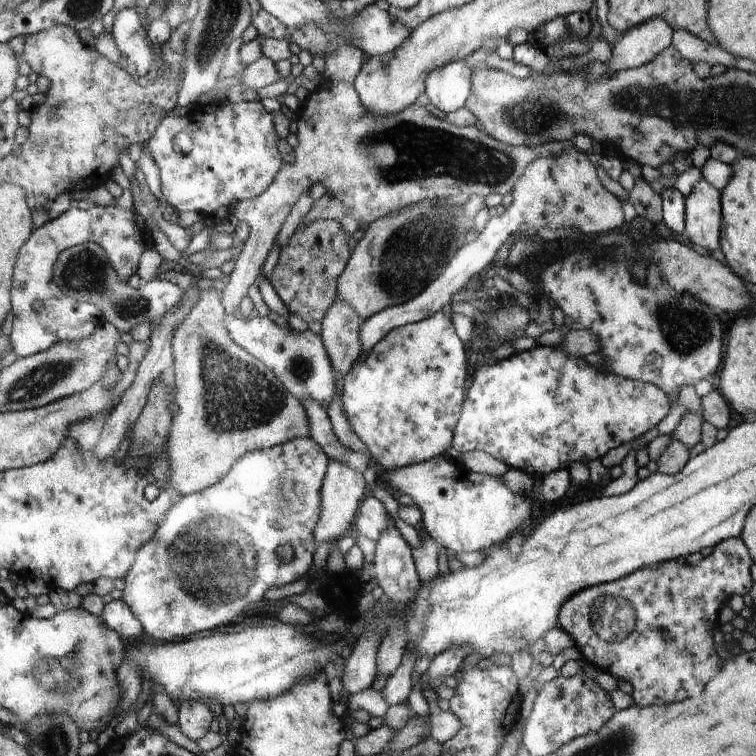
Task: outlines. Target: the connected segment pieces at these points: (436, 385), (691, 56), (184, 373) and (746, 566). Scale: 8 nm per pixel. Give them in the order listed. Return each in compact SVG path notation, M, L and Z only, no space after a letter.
M438 311L427 319L394 328L375 348L366 352L344 378L342 406L352 430L366 444L383 473L392 472L435 459L446 450L446 446L454 443L452 432L455 432L462 414L460 404L464 400L464 382L466 354L462 340L454 332L450 319L444 316L444 312Z
M674 30L674 38L671 40L672 47L675 47L686 60L692 62L708 62L710 65L724 64L732 69L734 58L728 56L720 46L712 46L708 42L702 42L698 36L694 36L688 30Z
M209 287L207 295L192 308L187 319L174 330L171 342L173 367L175 368L174 402L176 410L168 430L166 448L170 464L170 486L180 494L190 495L220 482L230 472L232 464L238 462L247 452L272 448L295 438L311 436L307 410L300 399L291 395L259 358L232 340L228 332L228 313L224 308L222 294Z
M741 537L731 538L730 540L723 540L718 546L714 547L714 550L710 556L702 557L702 560L698 564L691 565L687 562L680 564L676 561L668 561L660 566L650 568L640 568L638 571L633 571L630 575L624 576L624 579L618 579L610 583L604 583L603 585L592 586L590 588L584 588L580 592L576 592L575 596L572 596L569 600L564 602L563 608L560 608L558 626L566 631L572 640L576 643L576 647L582 653L583 659L586 663L593 665L598 669L598 672L606 672L616 678L616 680L624 680L624 682L630 682L632 684L633 698L636 705L641 707L646 706L662 706L662 704L672 704L672 702L680 702L680 700L687 700L688 698L698 696L706 682L710 682L722 668L724 660L720 658L720 654L716 652L716 646L714 646L714 630L718 628L718 614L720 614L720 608L734 596L734 594L748 594L752 584L755 582L751 576L753 560L750 553L746 548Z

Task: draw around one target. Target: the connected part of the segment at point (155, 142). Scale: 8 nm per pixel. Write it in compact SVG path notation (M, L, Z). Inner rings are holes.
M226 99L209 105L197 104L194 112L184 116L164 117L145 149L160 171L163 199L178 213L192 210L211 220L219 209L230 215L244 200L255 199L271 186L282 170L276 140L278 134L274 130L272 116L262 108L260 100L232 103Z

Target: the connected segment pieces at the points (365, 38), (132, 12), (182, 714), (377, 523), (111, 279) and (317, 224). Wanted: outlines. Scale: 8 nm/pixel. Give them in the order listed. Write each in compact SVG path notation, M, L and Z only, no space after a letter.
M370 4L352 20L354 26L354 46L358 47L363 53L371 56L382 56L392 50L396 50L402 42L410 36L411 32L398 20L394 20L388 11L381 10L377 5Z
M134 7L124 8L116 14L111 36L120 50L123 64L130 56L130 62L136 66L138 76L144 81L152 68L154 52L152 42L148 40L148 33Z
M198 700L181 702L178 707L178 721L182 734L198 742L208 731L214 719L209 706Z
M367 494L358 508L353 533L378 540L378 534L386 528L386 524L388 524L386 508L382 506L382 502Z
M86 242L63 252L55 267L55 279L64 294L81 303L94 304L100 310L104 322L115 325L121 333L130 332L142 322L150 322L165 315L172 306L178 304L184 292L182 283L158 278L133 289L128 282L120 280L105 250L94 242Z
M322 218L308 224L300 222L288 244L281 248L269 283L289 312L308 324L321 323L335 304L339 276L346 270L351 258L348 238L350 234L342 228L338 219Z

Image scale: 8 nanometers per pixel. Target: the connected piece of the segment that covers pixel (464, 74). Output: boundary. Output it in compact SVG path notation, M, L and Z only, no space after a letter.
M465 58L448 62L428 74L425 93L429 102L446 114L465 106L471 96L472 70Z

